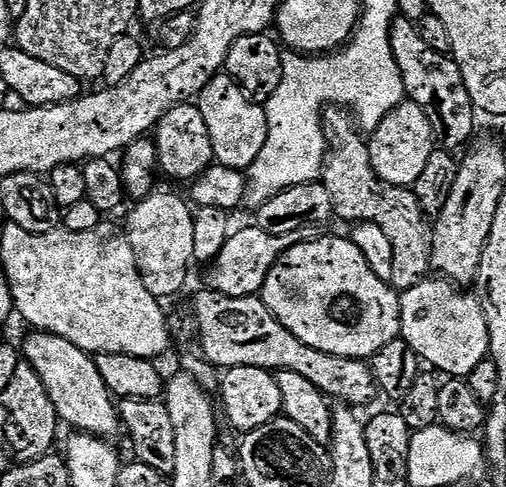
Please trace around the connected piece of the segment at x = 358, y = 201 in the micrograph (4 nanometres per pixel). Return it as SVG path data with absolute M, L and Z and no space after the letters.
M337 114L341 116L328 117L327 120L327 159L323 169L326 177L333 176L333 181L325 184L325 189L331 197L331 204L334 217L349 222L348 224L356 224L359 222L374 223L379 226L382 235L390 239L390 247L392 248L391 269L393 268L392 287L398 290L404 290L415 286L420 280L426 279L430 275L431 265L433 263L433 224L427 222L425 212L419 206L417 195L407 188L391 188L381 183L379 177L375 174L375 170L371 164L371 154L366 137L356 127L355 129L349 125L350 117L345 114Z

